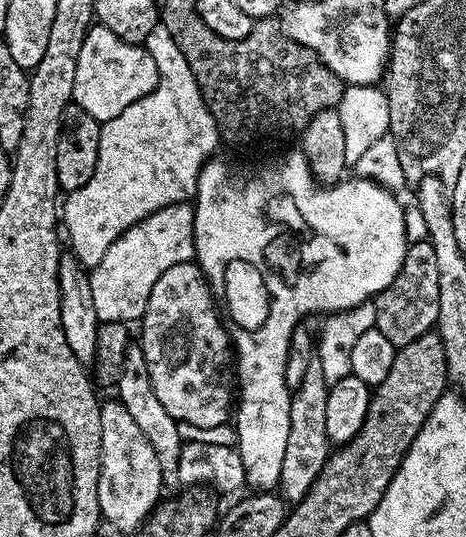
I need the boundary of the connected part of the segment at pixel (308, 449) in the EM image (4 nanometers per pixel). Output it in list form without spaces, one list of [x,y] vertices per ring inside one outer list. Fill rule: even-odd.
[[[313,362],[309,370],[305,370],[305,378],[301,380],[301,386],[295,388],[291,394],[289,443],[285,446],[285,462],[281,462],[281,478],[278,486],[283,500],[291,506],[303,501],[309,486],[313,486],[317,474],[321,474],[321,470],[327,465],[327,457],[333,448],[325,426],[328,387],[321,366]]]

